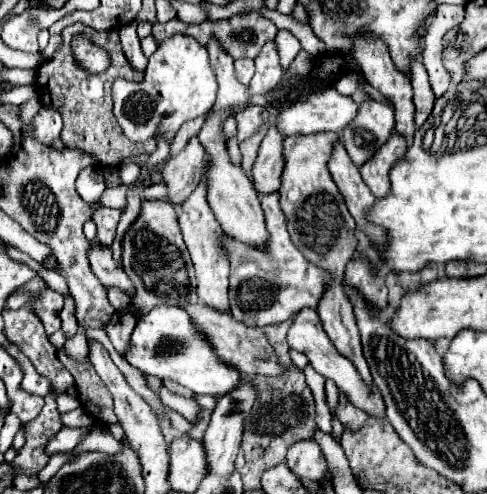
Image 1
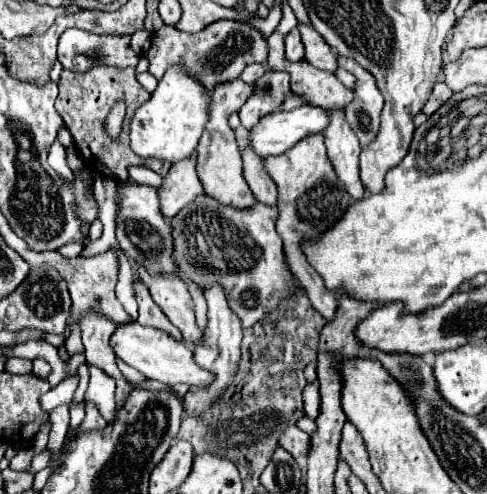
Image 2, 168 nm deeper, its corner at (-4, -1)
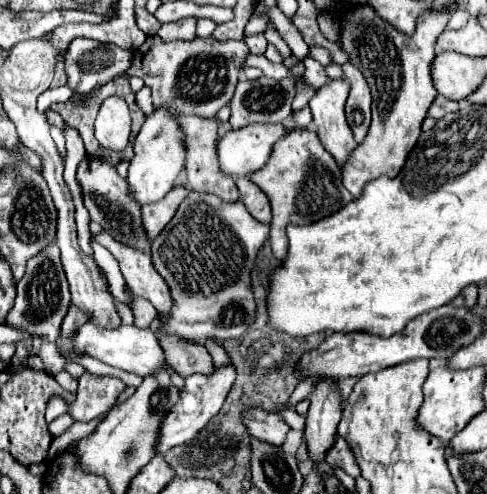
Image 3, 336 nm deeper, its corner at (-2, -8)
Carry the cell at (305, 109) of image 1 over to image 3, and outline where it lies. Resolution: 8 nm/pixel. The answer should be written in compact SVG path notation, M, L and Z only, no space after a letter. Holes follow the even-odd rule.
M282 122L250 124L240 130L230 130L218 142L218 158L222 172L230 176L248 176L268 162L272 148L290 132Z

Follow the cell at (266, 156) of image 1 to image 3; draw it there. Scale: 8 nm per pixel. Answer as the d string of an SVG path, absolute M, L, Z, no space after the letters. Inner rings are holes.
M238 176L236 186L240 190L240 200L244 202L246 210L256 220L268 224L272 218L272 212L270 212L270 200L266 198L266 194L252 180L248 180L248 176Z

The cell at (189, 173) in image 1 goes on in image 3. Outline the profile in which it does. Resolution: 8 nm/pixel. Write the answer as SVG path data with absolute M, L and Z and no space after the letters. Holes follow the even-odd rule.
M174 186L162 200L142 206L142 220L144 220L144 228L150 232L150 238L156 238L164 230L164 226L170 222L180 202L188 194L190 190L186 186Z

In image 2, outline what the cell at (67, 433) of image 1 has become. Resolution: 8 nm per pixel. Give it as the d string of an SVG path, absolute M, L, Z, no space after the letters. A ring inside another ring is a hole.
M42 451L42 453L34 455L34 459L32 459L32 463L30 463L30 467L28 467L26 471L28 471L28 473L38 473L40 469L44 469L44 467L48 465L48 457L50 457L48 451Z

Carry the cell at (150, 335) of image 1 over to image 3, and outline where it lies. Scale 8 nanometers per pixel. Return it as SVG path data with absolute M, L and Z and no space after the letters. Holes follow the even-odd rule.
M86 322L78 334L74 336L74 348L80 352L86 352L88 356L102 360L104 364L110 364L114 368L122 368L126 372L134 372L142 378L156 374L158 370L166 368L166 356L162 346L158 344L154 332L150 332L150 328L138 328L138 326L118 326L114 330L104 330L98 328L90 322Z

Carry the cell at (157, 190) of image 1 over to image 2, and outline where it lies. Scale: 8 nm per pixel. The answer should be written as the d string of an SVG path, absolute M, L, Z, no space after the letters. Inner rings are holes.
M130 165L128 173L130 173L130 179L136 183L146 183L156 189L158 189L158 185L162 185L162 177L144 165Z

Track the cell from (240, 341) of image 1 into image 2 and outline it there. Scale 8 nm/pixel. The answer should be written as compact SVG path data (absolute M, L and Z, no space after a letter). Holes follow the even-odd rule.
M138 265L138 277L148 287L154 303L166 313L166 317L176 325L186 345L198 345L204 333L198 329L194 319L194 305L188 293L188 285L176 275L150 275L142 265Z

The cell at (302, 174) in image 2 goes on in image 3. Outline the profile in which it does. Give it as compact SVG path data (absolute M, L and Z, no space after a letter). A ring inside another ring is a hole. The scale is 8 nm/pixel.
M294 128L286 140L280 140L274 146L274 152L266 168L250 174L250 180L258 184L272 204L272 224L270 224L270 246L276 260L284 260L288 254L288 224L312 224L318 222L340 208L344 208L352 194L342 184L342 172L334 158L322 148L316 132L306 128Z

